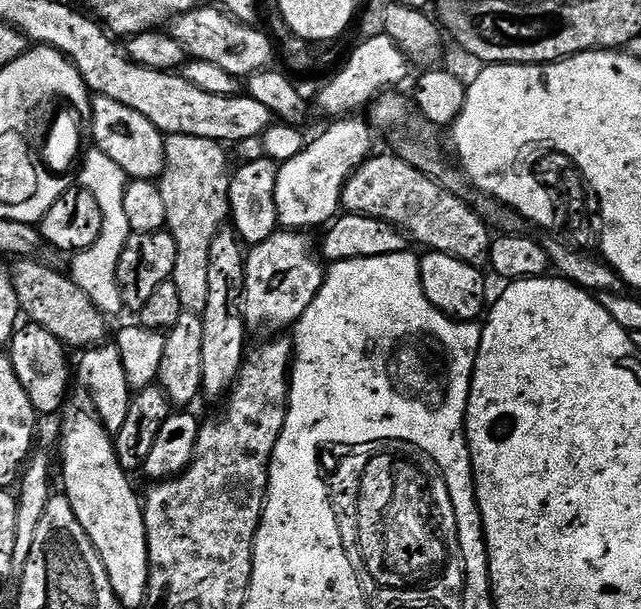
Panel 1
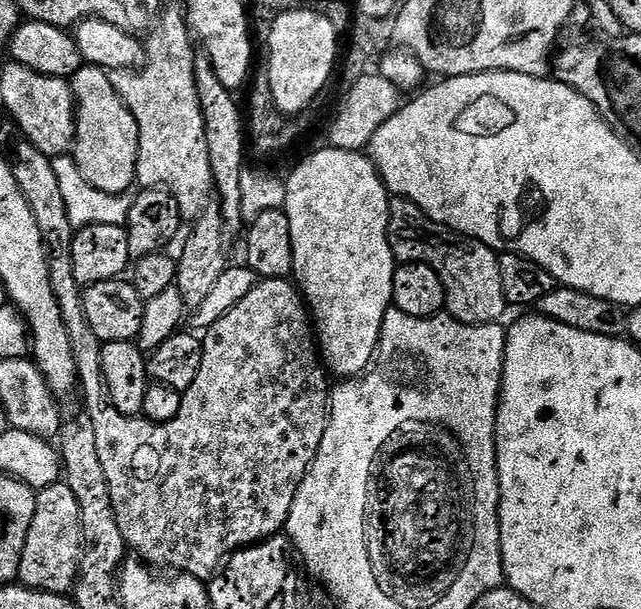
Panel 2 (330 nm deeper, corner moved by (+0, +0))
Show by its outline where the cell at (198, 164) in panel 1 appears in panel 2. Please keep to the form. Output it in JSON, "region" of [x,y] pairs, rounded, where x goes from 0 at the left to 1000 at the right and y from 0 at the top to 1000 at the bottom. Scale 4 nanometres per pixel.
{"region":[[[262,20],[251,33],[248,28],[246,44],[231,62],[217,110],[168,118],[168,126],[215,200],[218,245],[212,302],[220,310],[254,309],[278,332],[282,356],[304,365],[328,338],[334,304],[315,174],[306,148],[303,61],[282,21],[279,26],[275,20]]]}

